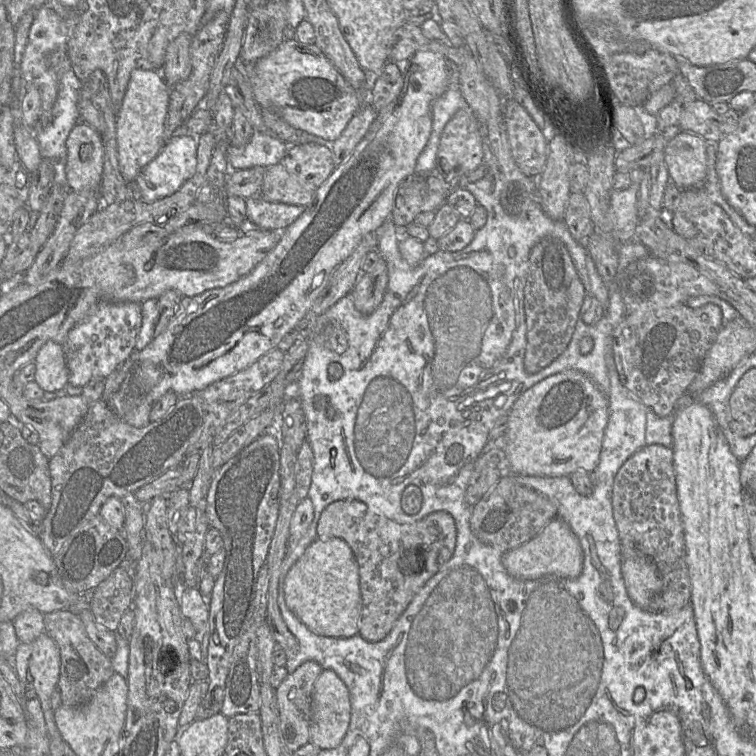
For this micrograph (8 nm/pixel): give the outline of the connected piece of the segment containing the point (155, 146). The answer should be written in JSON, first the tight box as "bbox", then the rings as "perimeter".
{"bbox":[116,68,170,184],"perimeter":[[[142,68],[132,71],[122,104],[116,111],[119,167],[123,179],[129,184],[164,146],[169,100],[170,88],[161,72]]]}

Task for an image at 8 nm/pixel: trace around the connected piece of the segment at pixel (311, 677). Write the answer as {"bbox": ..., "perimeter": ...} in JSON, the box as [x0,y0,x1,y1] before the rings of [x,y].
{"bbox":[276,660,322,752],"perimeter":[[[308,660],[301,664],[276,688],[279,708],[279,730],[282,740],[289,752],[295,752],[311,742],[311,710],[312,694],[316,680],[322,672],[322,667],[316,661]]]}

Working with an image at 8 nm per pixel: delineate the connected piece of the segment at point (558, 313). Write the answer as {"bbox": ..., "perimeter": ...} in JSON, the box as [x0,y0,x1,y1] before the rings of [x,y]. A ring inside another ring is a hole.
{"bbox":[524,236,586,373],"perimeter":[[[552,236],[543,237],[530,251],[524,286],[527,327],[524,368],[528,373],[540,371],[565,351],[586,295],[584,284],[565,244]]]}

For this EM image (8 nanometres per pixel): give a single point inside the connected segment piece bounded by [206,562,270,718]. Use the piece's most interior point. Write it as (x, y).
(242, 689)

